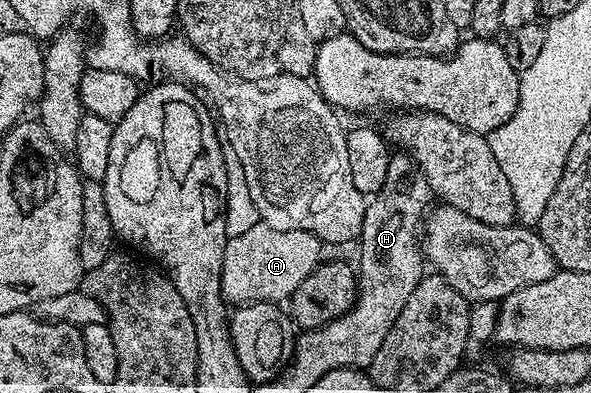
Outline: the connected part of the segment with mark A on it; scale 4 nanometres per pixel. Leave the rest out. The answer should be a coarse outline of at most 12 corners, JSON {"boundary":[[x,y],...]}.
{"boundary":[[258,222],[227,238],[230,305],[278,303],[323,258],[300,229]]}

